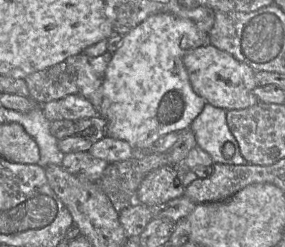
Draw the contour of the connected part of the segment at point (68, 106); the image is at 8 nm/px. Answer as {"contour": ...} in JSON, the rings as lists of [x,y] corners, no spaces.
{"contour":[[[72,94],[62,99],[53,100],[42,105],[44,116],[50,121],[72,120],[98,116],[95,107],[83,96]]]}

